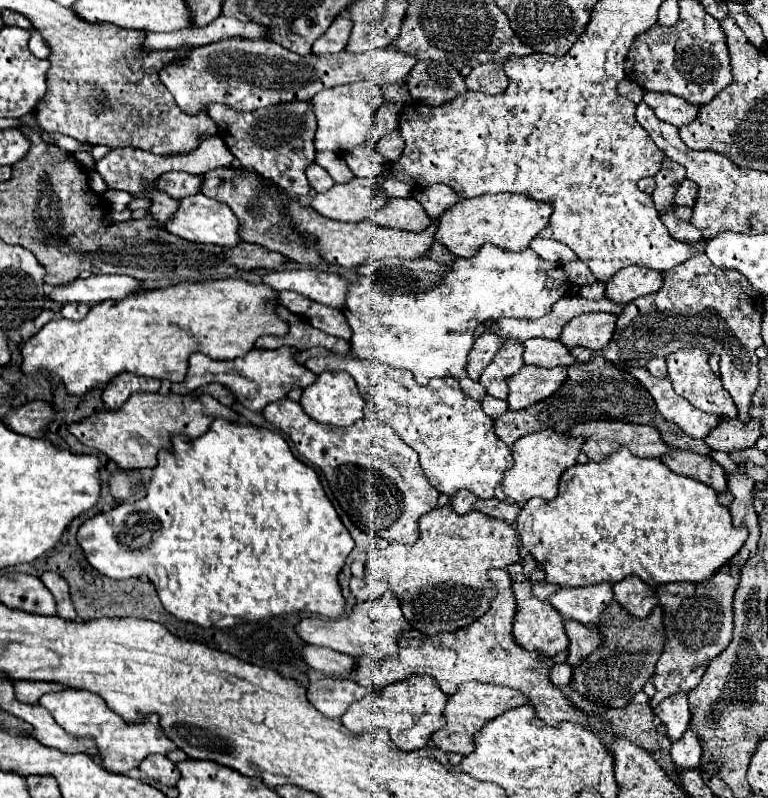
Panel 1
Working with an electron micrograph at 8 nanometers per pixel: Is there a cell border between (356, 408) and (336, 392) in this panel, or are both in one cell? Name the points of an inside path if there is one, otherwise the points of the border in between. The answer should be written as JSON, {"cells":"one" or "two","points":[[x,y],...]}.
{"cells":"one","points":[[346,395]]}

